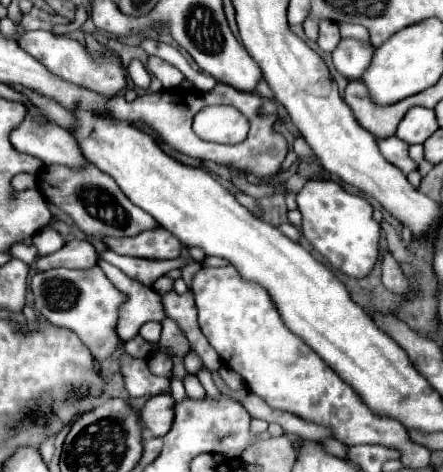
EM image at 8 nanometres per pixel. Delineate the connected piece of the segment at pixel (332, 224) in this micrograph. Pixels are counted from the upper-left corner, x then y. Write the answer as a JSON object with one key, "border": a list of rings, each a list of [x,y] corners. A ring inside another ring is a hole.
{"border":[[[310,179],[296,195],[302,213],[302,235],[310,245],[330,261],[332,267],[350,277],[364,277],[378,257],[380,225],[372,219],[372,205],[358,195],[350,195],[336,181]]]}

